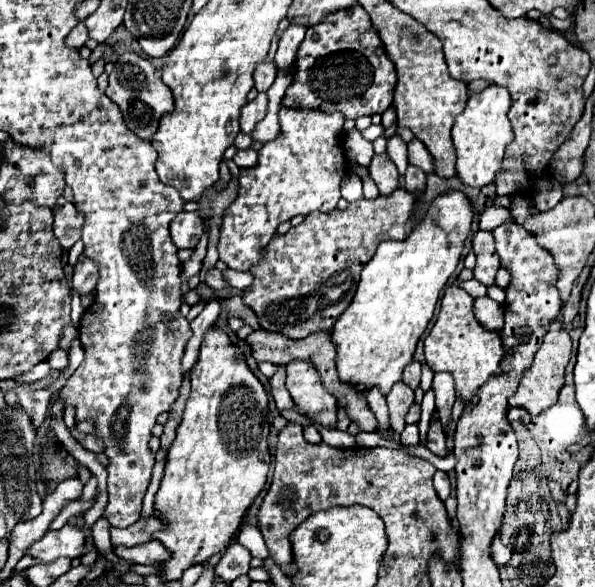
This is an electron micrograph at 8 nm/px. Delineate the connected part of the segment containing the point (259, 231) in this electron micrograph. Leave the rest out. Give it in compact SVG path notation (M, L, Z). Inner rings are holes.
M282 104L278 118L280 118L278 136L262 144L262 148L258 150L258 162L252 168L240 168L238 196L224 214L218 254L220 260L232 270L248 272L254 264L258 264L262 258L262 250L268 246L268 242L276 234L276 228L282 222L288 222L298 214L308 216L310 212L316 210L318 212L334 210L340 200L340 184L348 174L348 160L340 142L340 136L344 134L342 114L324 114L322 110L292 110L290 106Z

